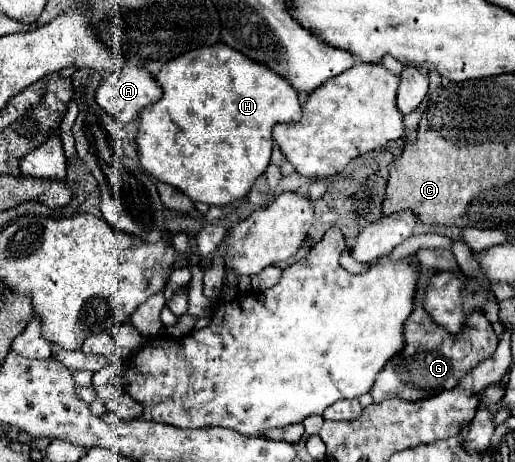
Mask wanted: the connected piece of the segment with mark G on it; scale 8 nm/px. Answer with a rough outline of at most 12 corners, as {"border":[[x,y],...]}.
{"border":[[420,249],[406,347],[376,377],[374,403],[454,389],[492,357],[498,337],[478,309],[448,333],[424,309],[434,271],[452,251]]}

